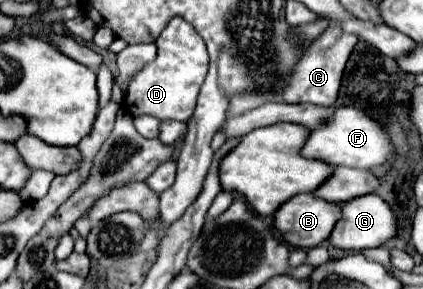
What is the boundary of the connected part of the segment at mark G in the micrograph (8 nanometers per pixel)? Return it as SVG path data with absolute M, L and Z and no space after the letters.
M375 193L359 195L357 199L349 199L349 203L341 205L341 219L337 221L337 227L333 227L333 235L329 235L327 243L345 251L361 251L369 247L379 247L387 239L395 237L397 225L395 215L389 209L389 205Z

